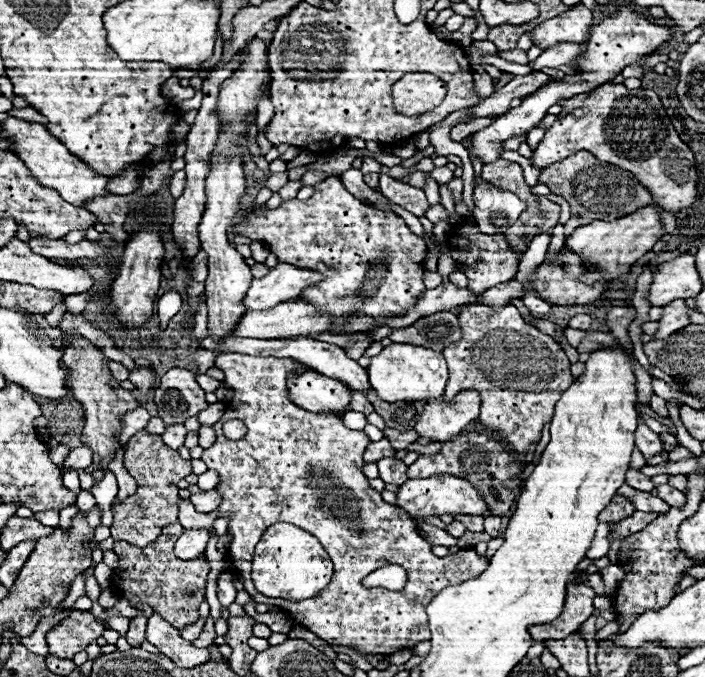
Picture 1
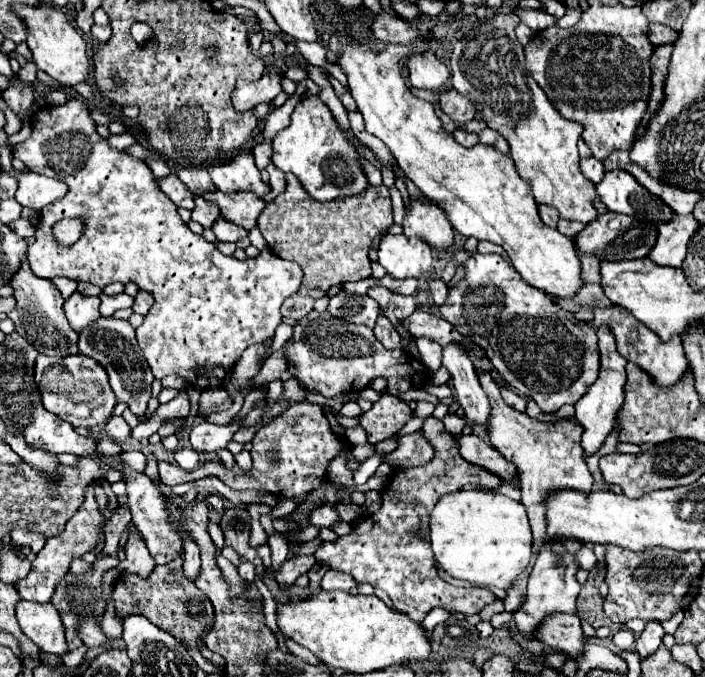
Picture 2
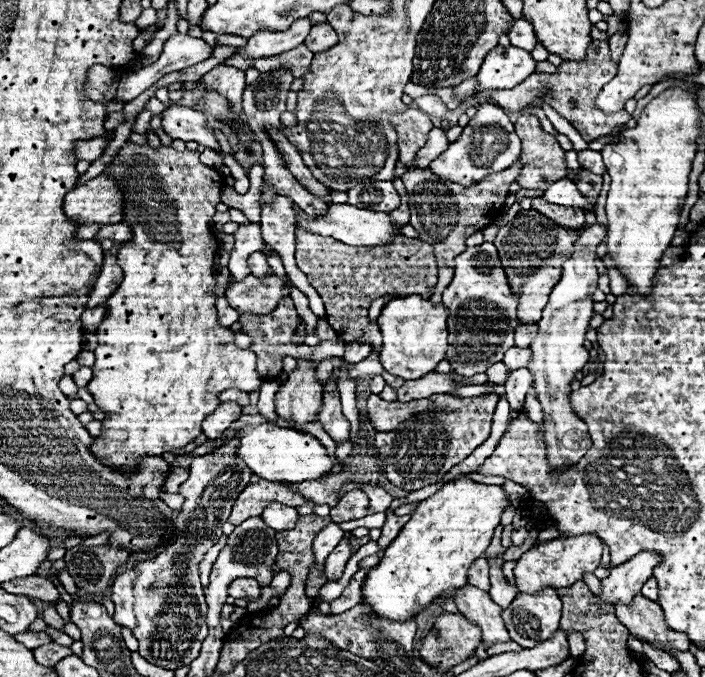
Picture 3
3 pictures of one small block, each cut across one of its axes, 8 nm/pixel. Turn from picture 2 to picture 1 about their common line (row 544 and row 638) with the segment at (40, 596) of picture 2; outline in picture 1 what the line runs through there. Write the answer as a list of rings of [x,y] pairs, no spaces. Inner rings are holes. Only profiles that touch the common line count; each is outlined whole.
[[[74,610],[74,616],[64,618],[46,634],[48,654],[70,660],[74,654],[86,650],[90,642],[100,638],[102,632],[104,626],[98,624],[90,612]]]

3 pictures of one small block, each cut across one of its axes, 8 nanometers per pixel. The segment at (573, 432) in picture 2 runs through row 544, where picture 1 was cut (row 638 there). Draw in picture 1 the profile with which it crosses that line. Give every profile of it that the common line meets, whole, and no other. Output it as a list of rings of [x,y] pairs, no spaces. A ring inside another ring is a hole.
[[[570,582],[566,586],[566,602],[564,602],[564,610],[562,614],[548,622],[548,624],[536,624],[536,626],[528,626],[528,632],[534,640],[542,642],[542,640],[562,640],[570,634],[574,634],[586,620],[588,616],[594,612],[592,600],[594,600],[594,590],[584,586],[584,584],[574,584]]]

